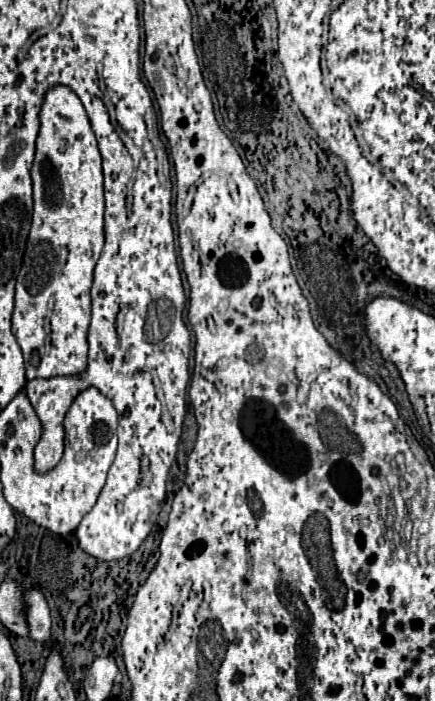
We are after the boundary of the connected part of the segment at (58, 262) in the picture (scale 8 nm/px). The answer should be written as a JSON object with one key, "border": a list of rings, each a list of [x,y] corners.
{"border":[[[57,85],[53,87],[47,95],[45,95],[45,103],[41,109],[41,129],[39,129],[39,137],[37,137],[37,153],[35,153],[35,161],[33,161],[33,169],[31,169],[31,177],[33,177],[33,201],[35,201],[35,209],[33,209],[33,223],[31,223],[31,231],[29,231],[29,239],[27,239],[27,249],[25,249],[25,257],[23,257],[23,267],[17,275],[17,293],[15,293],[15,311],[13,311],[13,333],[19,341],[19,347],[23,351],[23,359],[25,359],[25,369],[27,373],[39,373],[39,377],[55,377],[55,373],[81,373],[87,367],[87,329],[89,329],[89,317],[91,317],[91,283],[93,283],[93,269],[97,265],[97,259],[101,255],[103,243],[105,243],[105,231],[103,231],[103,213],[105,213],[105,199],[103,199],[103,171],[101,171],[101,155],[97,149],[97,139],[95,133],[89,125],[87,113],[83,109],[83,103],[79,101],[79,97],[63,87]]]}

